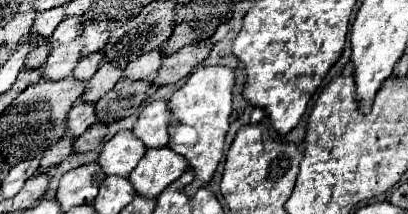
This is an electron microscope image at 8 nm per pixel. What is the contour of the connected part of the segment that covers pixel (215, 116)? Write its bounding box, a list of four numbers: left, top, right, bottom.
[168,65,236,195]

